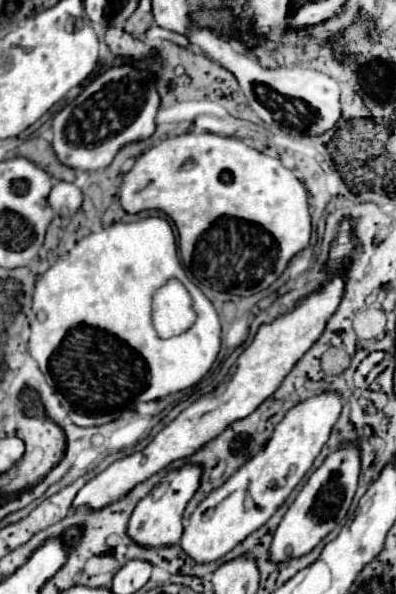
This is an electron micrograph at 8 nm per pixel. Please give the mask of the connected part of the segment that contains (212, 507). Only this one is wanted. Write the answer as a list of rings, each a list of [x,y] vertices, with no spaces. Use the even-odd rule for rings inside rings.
[[[322,393],[292,407],[276,425],[264,449],[196,507],[180,539],[182,551],[196,563],[210,563],[224,557],[250,533],[262,527],[312,467],[322,445],[330,437],[340,409],[342,401],[336,393]]]

